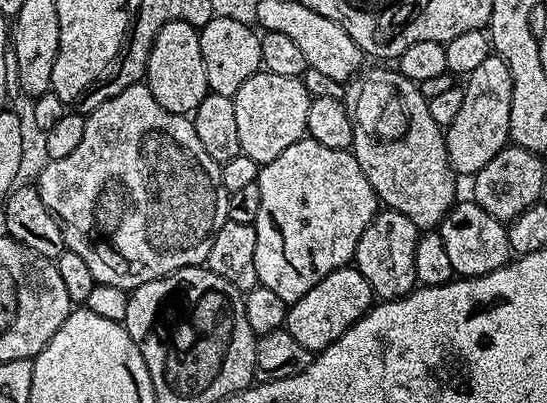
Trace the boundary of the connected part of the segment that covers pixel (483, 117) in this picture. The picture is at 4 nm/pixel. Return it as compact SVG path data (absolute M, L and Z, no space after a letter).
M499 56L484 58L478 69L465 77L464 102L460 105L460 114L444 130L446 149L450 167L459 177L473 177L479 172L500 149L507 147L510 140L510 111L512 110L512 74Z

